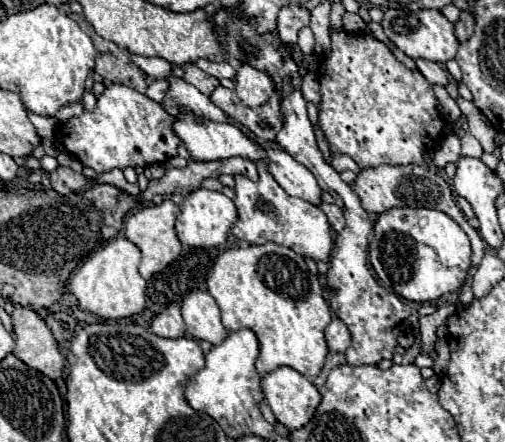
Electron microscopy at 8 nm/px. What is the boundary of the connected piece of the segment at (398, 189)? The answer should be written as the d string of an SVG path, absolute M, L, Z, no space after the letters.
M380 165L380 167L368 167L362 169L356 177L356 181L352 183L352 189L356 191L356 195L362 201L362 207L368 213L382 213L388 211L392 207L430 207L430 209L438 209L444 211L446 215L450 215L460 227L462 231L468 235L470 243L472 243L472 265L478 265L484 257L484 241L478 235L476 229L472 229L464 217L464 213L456 207L454 199L452 199L452 189L450 185L440 177L436 167L418 167L418 165L400 165L400 167L390 167L390 165Z

